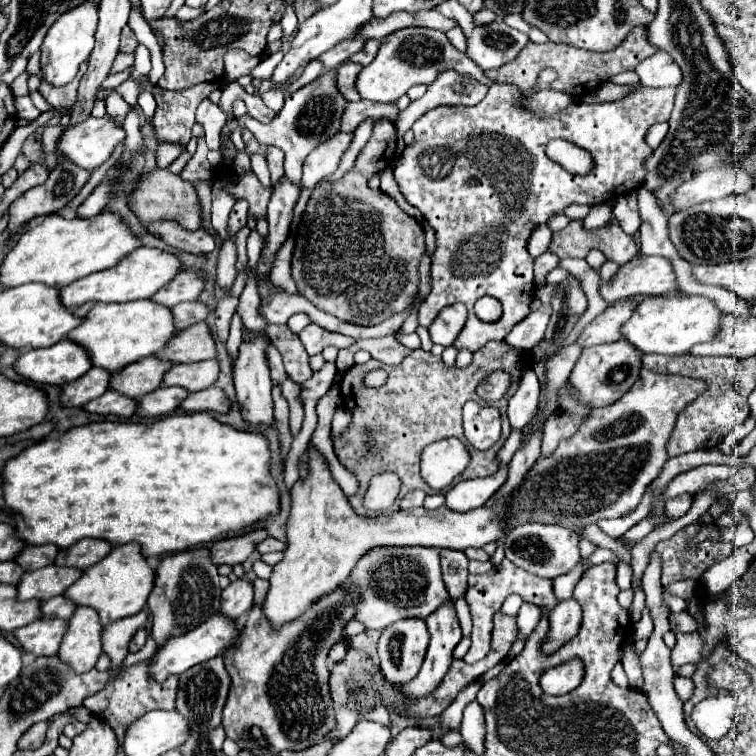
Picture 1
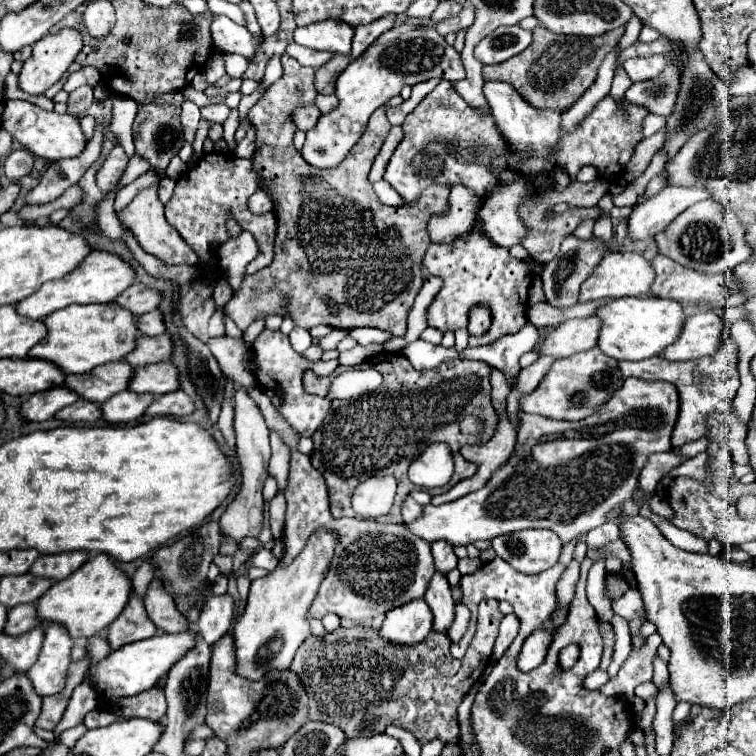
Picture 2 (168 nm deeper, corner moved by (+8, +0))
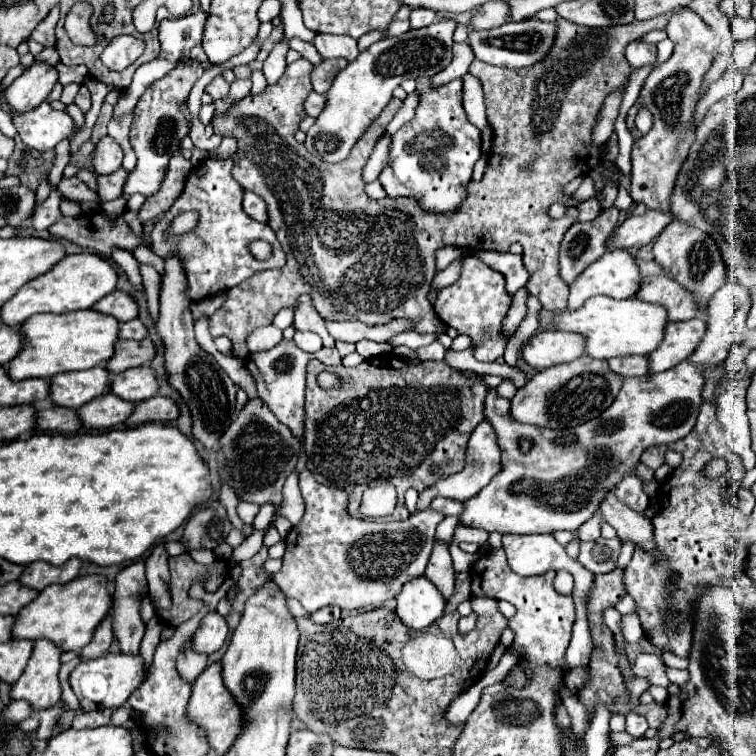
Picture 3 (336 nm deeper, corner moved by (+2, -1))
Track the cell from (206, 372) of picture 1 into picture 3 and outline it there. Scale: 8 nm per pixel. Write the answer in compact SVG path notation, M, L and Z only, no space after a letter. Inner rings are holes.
M143 365L143 367L135 367L135 369L127 369L123 373L117 373L117 375L113 375L107 391L113 395L119 395L121 399L127 399L131 403L149 399L157 393L155 371L149 365Z

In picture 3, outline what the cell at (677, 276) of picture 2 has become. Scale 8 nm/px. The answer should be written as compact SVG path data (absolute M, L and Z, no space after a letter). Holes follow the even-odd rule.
M635 259L641 275L639 289L635 293L637 299L663 305L667 309L667 321L687 321L701 315L699 307L695 307L695 299L691 299L689 291L683 291L679 283L665 279L663 271L655 261Z

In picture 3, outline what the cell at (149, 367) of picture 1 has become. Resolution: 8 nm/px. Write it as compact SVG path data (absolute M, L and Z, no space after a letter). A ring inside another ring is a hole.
M91 367L85 371L57 373L49 383L49 397L53 405L79 409L83 403L99 397L109 387L109 373L103 367Z

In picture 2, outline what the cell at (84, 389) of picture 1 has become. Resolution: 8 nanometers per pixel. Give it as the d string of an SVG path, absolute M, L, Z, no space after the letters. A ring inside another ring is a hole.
M57 386L57 388L29 396L21 406L21 414L25 416L25 420L43 422L43 420L53 418L57 410L61 410L77 400L79 400L77 392L69 390L67 386Z

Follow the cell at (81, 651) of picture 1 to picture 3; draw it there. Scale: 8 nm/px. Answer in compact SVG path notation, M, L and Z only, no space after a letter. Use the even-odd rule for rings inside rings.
M45 639L35 643L23 675L15 685L11 685L9 697L13 701L27 701L33 711L53 707L61 697L61 685L57 679L61 667L59 657L61 651L55 651L55 647L51 647L51 643Z

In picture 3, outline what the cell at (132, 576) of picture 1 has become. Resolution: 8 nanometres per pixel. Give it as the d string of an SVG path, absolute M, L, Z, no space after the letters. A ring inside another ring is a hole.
M97 575L77 577L65 585L49 585L39 595L27 603L15 615L15 623L11 629L11 639L49 639L61 651L75 651L81 649L91 641L95 627L103 621L103 617L111 609L111 593L107 589L107 579Z

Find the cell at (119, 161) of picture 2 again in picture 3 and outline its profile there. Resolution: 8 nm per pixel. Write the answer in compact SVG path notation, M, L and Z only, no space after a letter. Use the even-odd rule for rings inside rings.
M101 137L101 141L95 145L91 153L91 163L97 175L109 175L121 167L123 161L123 151L121 147L109 137Z

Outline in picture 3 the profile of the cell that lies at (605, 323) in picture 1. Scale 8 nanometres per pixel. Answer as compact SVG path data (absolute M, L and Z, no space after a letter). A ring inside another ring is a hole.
M541 331L533 335L521 349L527 365L543 371L553 365L569 363L583 355L583 339L579 335L563 335L559 331Z

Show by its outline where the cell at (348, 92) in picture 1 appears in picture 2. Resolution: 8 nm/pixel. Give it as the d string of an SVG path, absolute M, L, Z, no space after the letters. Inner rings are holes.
M333 56L327 64L323 64L319 70L317 70L317 76L315 76L315 88L317 92L321 94L335 94L335 82L339 78L339 74L347 68L349 64L349 56Z

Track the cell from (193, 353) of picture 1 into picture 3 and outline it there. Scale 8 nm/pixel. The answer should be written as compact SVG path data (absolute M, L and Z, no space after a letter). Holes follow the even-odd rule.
M149 339L141 341L117 341L115 355L107 359L105 367L109 373L123 373L131 367L147 365L155 357L155 345Z

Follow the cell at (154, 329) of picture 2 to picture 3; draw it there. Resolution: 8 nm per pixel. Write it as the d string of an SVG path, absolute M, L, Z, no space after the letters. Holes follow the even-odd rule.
M139 319L119 325L119 339L137 339L139 341L143 337L147 337L147 329L143 327L143 323Z

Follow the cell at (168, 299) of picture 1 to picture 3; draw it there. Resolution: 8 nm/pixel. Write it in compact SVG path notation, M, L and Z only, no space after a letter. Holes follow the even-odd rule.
M113 291L113 293L105 295L91 309L105 313L105 315L111 315L119 321L129 321L129 319L137 317L137 303L123 291Z

